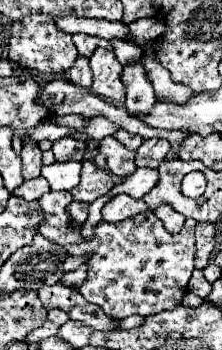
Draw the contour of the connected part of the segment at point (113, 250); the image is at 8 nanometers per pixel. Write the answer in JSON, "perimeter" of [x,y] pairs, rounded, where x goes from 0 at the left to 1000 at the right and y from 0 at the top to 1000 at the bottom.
{"perimeter":[[[221,546],[203,563],[176,563],[203,620],[158,660],[275,700],[311,734],[392,734],[392,797],[356,820],[356,837],[401,866],[446,871],[509,911],[563,911],[581,900],[662,906],[815,871],[878,769],[869,654],[887,637],[869,626],[842,626],[806,666],[761,666],[689,603],[653,603],[617,620],[581,620],[581,631],[536,631],[527,643],[446,631],[419,649],[419,677],[383,683],[365,671],[374,643],[329,643],[302,609],[320,574],[320,551],[302,546]]]}

